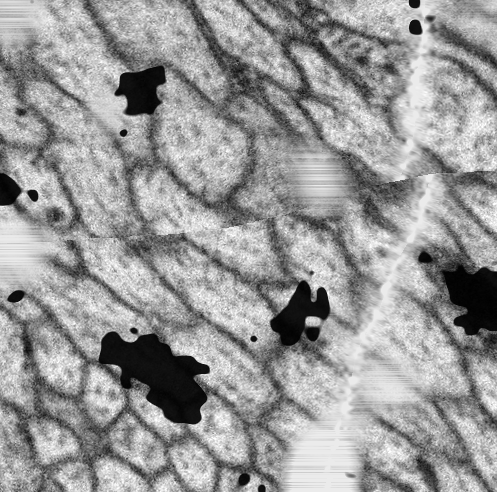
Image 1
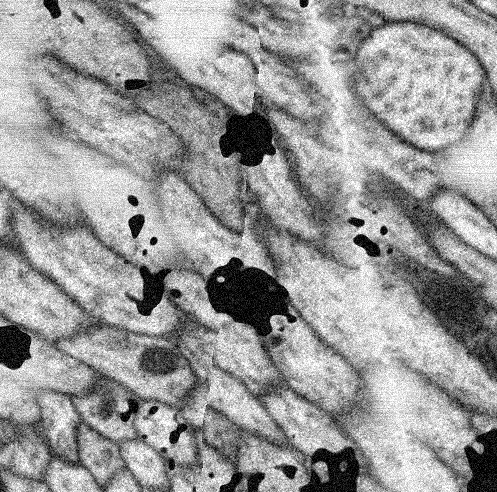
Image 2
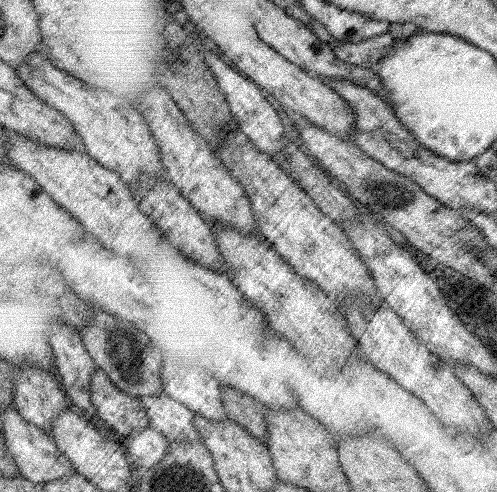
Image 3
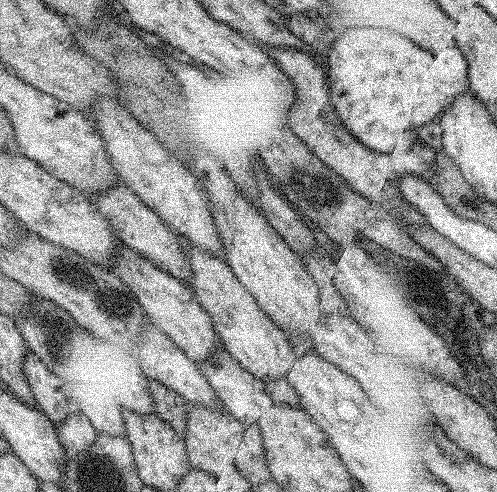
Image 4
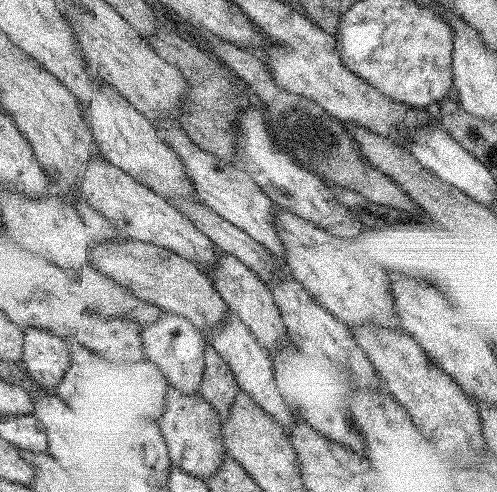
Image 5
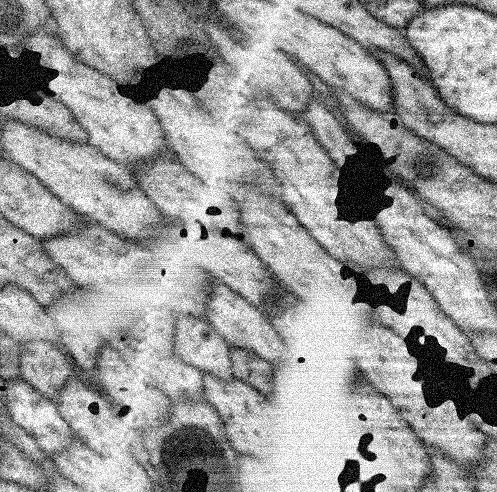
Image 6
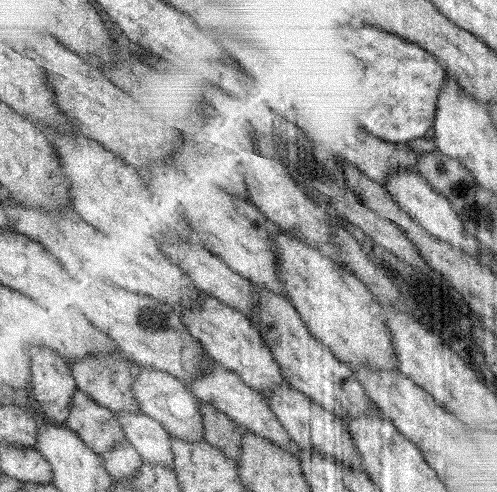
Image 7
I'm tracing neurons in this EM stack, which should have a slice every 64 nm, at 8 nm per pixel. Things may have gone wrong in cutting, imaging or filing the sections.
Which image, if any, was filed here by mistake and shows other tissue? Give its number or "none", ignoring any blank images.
none

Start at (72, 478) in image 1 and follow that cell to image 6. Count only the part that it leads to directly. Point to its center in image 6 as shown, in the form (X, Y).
(42, 417)

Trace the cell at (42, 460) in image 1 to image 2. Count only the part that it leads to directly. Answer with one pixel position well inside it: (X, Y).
(28, 455)

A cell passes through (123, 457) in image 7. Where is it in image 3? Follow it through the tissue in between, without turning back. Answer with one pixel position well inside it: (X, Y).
(148, 448)

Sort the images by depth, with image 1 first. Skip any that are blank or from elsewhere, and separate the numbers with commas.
1, 5, 7, 2, 4, 3, 6

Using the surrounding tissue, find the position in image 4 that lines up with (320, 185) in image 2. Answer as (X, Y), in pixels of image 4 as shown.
(270, 158)

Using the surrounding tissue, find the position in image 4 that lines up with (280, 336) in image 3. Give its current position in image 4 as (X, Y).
(219, 339)

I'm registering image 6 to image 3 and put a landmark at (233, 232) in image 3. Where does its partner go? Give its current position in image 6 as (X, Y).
(266, 212)

